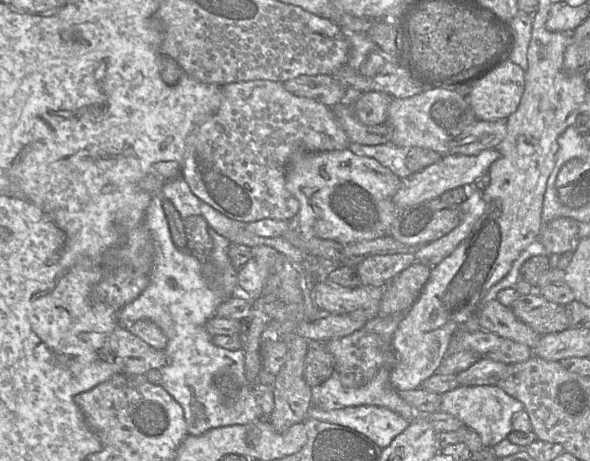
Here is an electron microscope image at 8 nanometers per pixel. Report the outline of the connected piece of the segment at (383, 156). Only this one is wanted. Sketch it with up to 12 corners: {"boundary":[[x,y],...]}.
{"boundary":[[391,142],[351,143],[354,153],[374,158],[400,179],[412,172],[406,165],[408,148]]}

